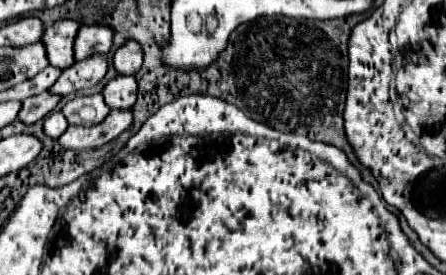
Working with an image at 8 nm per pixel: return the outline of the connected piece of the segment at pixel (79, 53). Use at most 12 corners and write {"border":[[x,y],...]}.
{"border":[[81,25],[75,35],[75,61],[105,55],[113,31],[105,25]]}

